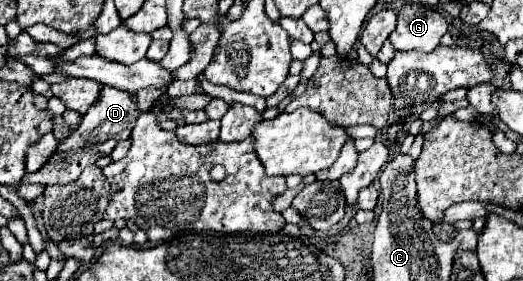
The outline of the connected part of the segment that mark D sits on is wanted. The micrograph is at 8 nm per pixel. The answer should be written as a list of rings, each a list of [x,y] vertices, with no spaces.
[[[102,85],[100,93],[104,93],[102,97],[98,97],[98,101],[92,105],[92,109],[88,109],[88,113],[84,115],[80,127],[76,131],[72,131],[70,137],[62,139],[56,153],[50,157],[50,161],[36,173],[26,173],[23,183],[40,183],[44,187],[48,185],[66,185],[66,183],[72,183],[80,177],[80,173],[96,163],[100,157],[106,157],[112,153],[114,145],[122,139],[128,139],[134,125],[136,125],[136,119],[140,115],[140,109],[136,107],[136,97],[132,93],[124,93],[120,89],[114,89],[114,87],[108,87],[108,85]]]

